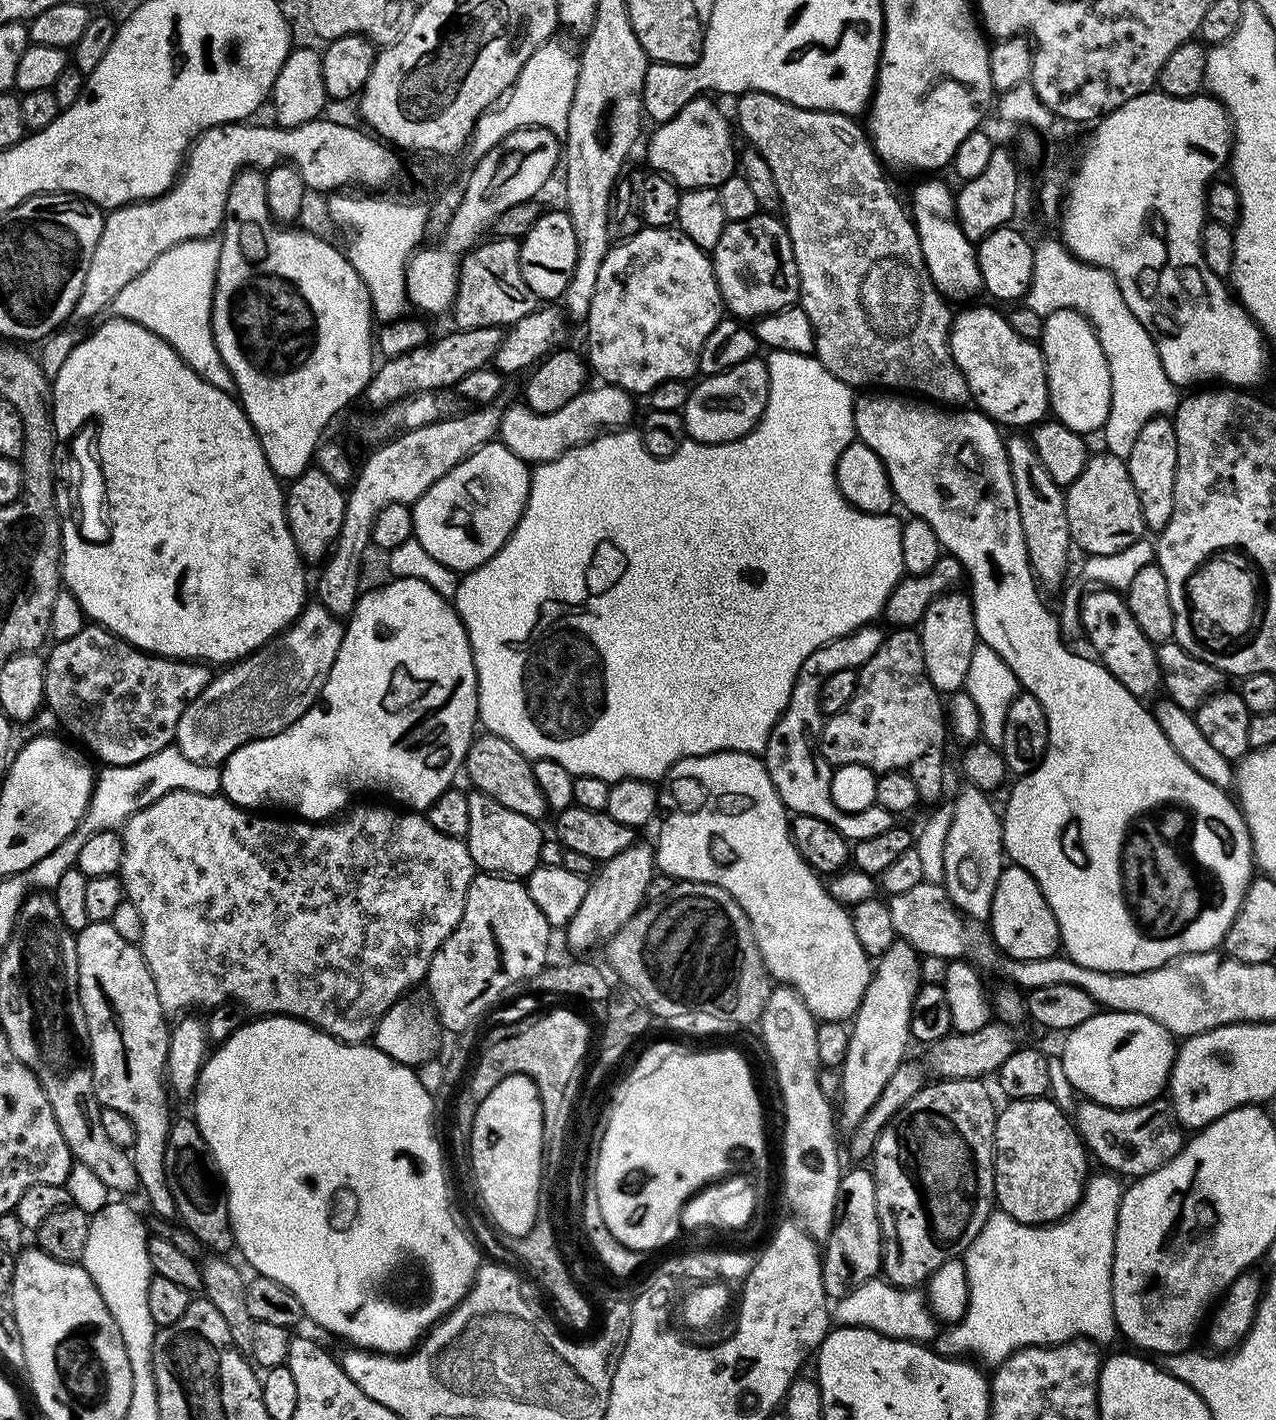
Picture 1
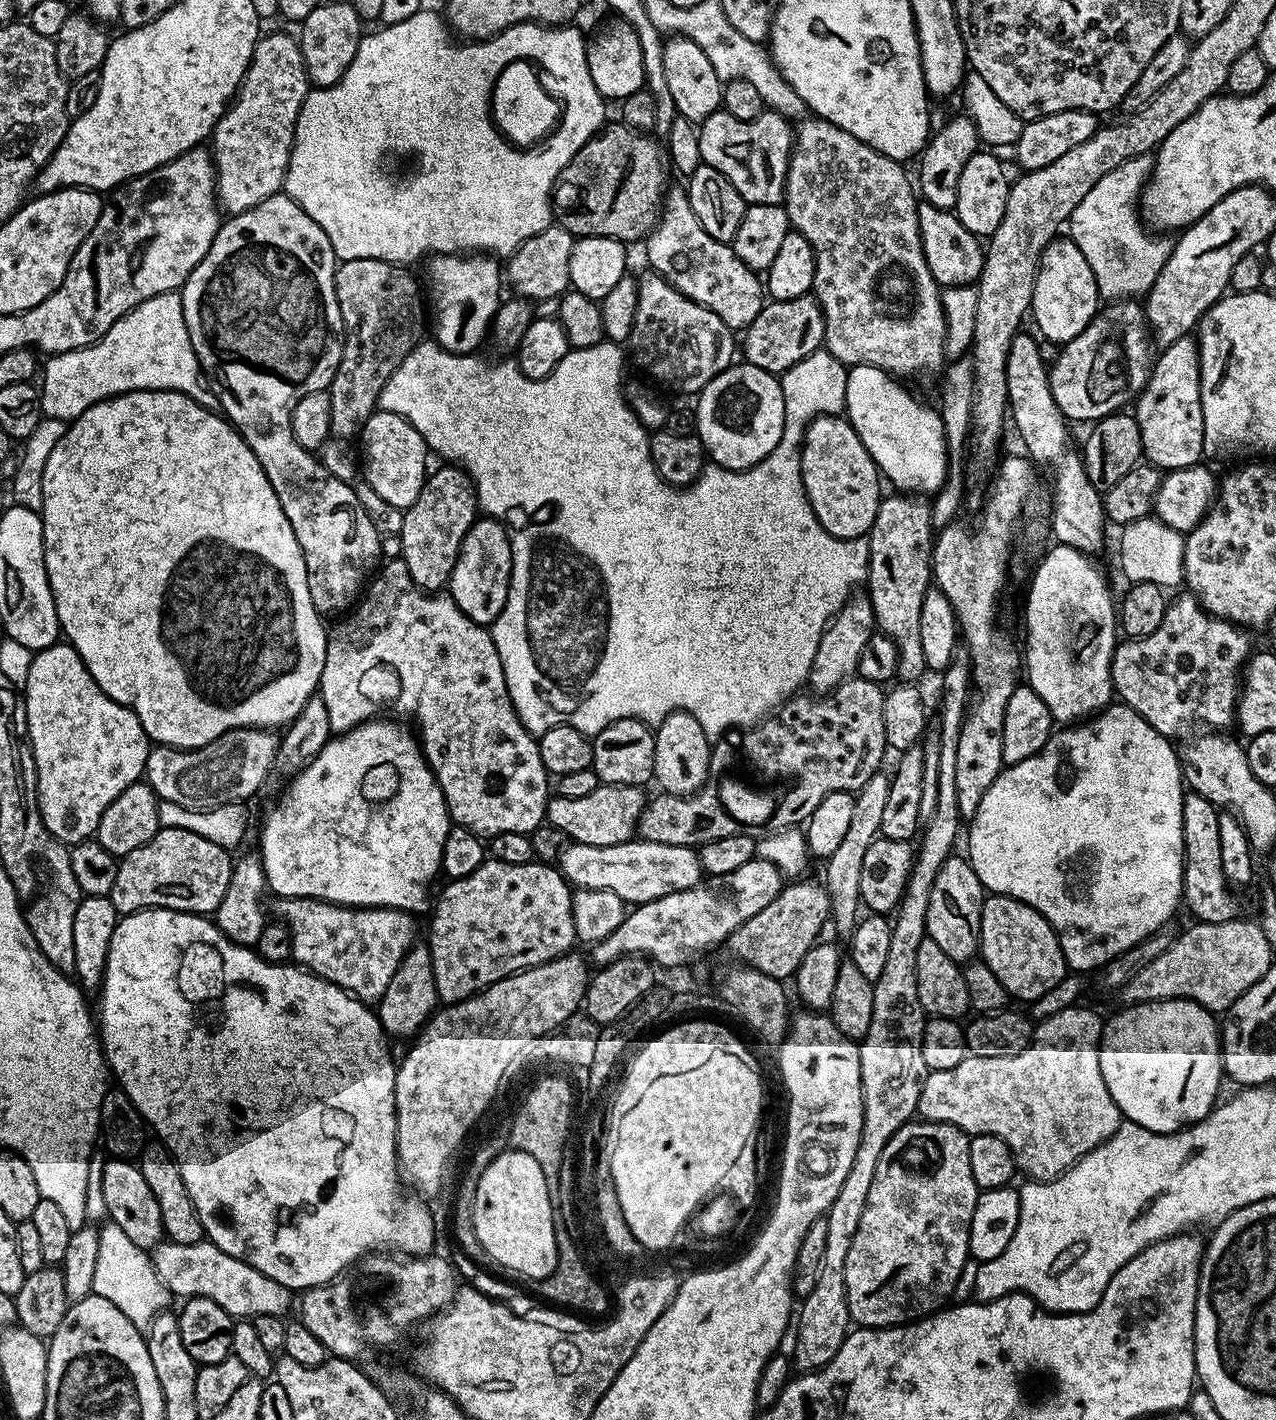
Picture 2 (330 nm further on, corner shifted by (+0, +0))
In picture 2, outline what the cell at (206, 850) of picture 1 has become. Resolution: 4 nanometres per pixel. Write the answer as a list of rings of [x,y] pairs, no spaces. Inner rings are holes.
[[[285,896],[275,902],[276,912],[280,915],[277,917],[290,930],[292,960],[369,1006],[379,1005],[386,994],[386,986],[390,986],[390,978],[394,978],[398,966],[402,966],[402,958],[406,958],[418,940],[413,913],[400,912],[396,908],[348,908],[345,904],[293,896]]]

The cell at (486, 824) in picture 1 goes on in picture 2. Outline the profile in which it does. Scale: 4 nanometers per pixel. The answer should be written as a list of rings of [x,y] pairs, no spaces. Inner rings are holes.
[[[403,558],[389,560],[383,566],[385,567],[384,573],[380,577],[377,575],[367,585],[359,603],[341,619],[345,620],[336,629],[331,629],[328,632],[326,662],[322,666],[322,678],[320,679],[318,695],[322,698],[322,702],[326,702],[326,715],[330,718],[330,726],[333,733],[346,733],[351,728],[356,727],[356,725],[363,724],[365,720],[373,719],[377,714],[387,713],[384,711],[388,708],[388,700],[396,700],[398,711],[405,712],[408,716],[416,716],[417,722],[420,723],[418,739],[422,745],[422,751],[425,760],[428,762],[428,767],[436,775],[436,781],[440,783],[444,801],[448,807],[449,817],[459,827],[468,828],[474,835],[481,838],[491,838],[498,834],[510,834],[511,832],[526,832],[530,834],[535,828],[539,828],[541,824],[545,823],[546,820],[550,799],[550,773],[542,766],[537,737],[531,736],[524,729],[518,714],[514,710],[514,706],[510,702],[510,694],[506,686],[506,674],[502,670],[502,658],[494,646],[491,631],[485,625],[475,624],[473,620],[466,618],[466,614],[462,614],[462,610],[453,602],[451,595],[429,594],[418,587],[410,578],[408,567]]]

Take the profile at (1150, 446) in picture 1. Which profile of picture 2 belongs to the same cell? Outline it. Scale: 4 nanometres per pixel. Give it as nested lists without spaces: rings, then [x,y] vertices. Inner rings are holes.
[[[1191,335],[1178,338],[1155,357],[1152,372],[1145,386],[1134,401],[1134,415],[1142,438],[1142,456],[1149,464],[1161,470],[1195,468],[1204,456],[1204,427],[1200,401],[1200,350]]]

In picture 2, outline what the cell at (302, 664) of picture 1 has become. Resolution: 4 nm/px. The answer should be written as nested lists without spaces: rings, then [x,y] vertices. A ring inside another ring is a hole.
[[[235,728],[234,730],[230,730],[226,734],[222,734],[218,738],[214,738],[214,742],[210,742],[206,746],[202,746],[201,748],[166,748],[163,746],[156,746],[149,751],[148,761],[146,762],[146,766],[144,767],[144,775],[143,779],[156,791],[157,797],[160,800],[165,800],[166,802],[174,802],[178,806],[186,806],[187,808],[194,808],[197,810],[203,810],[206,808],[217,808],[218,806],[222,806],[223,804],[235,804],[237,802],[248,802],[248,799],[251,798],[252,795],[255,794],[256,791],[259,790],[260,787],[264,784],[264,779],[269,779],[272,763],[274,762],[274,758],[276,757],[276,745],[278,743],[278,736],[275,731],[272,730],[257,730],[254,728]]]

